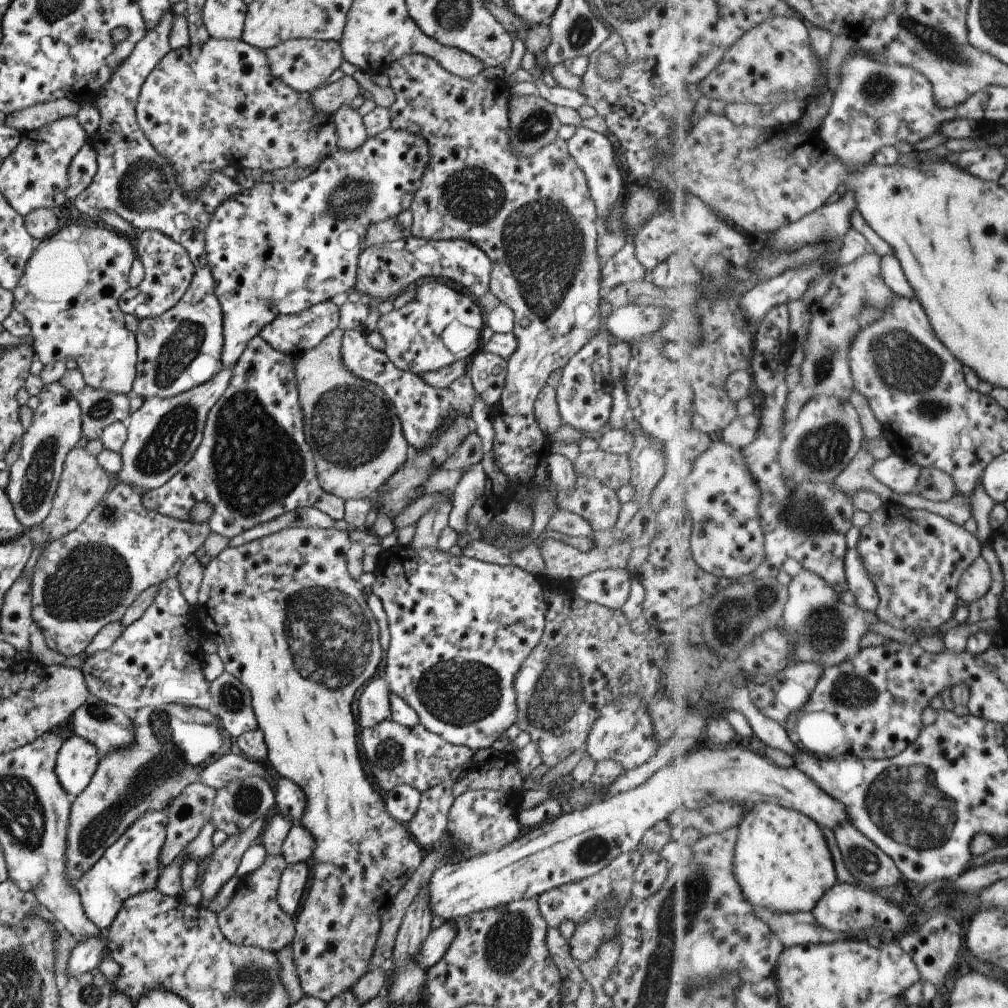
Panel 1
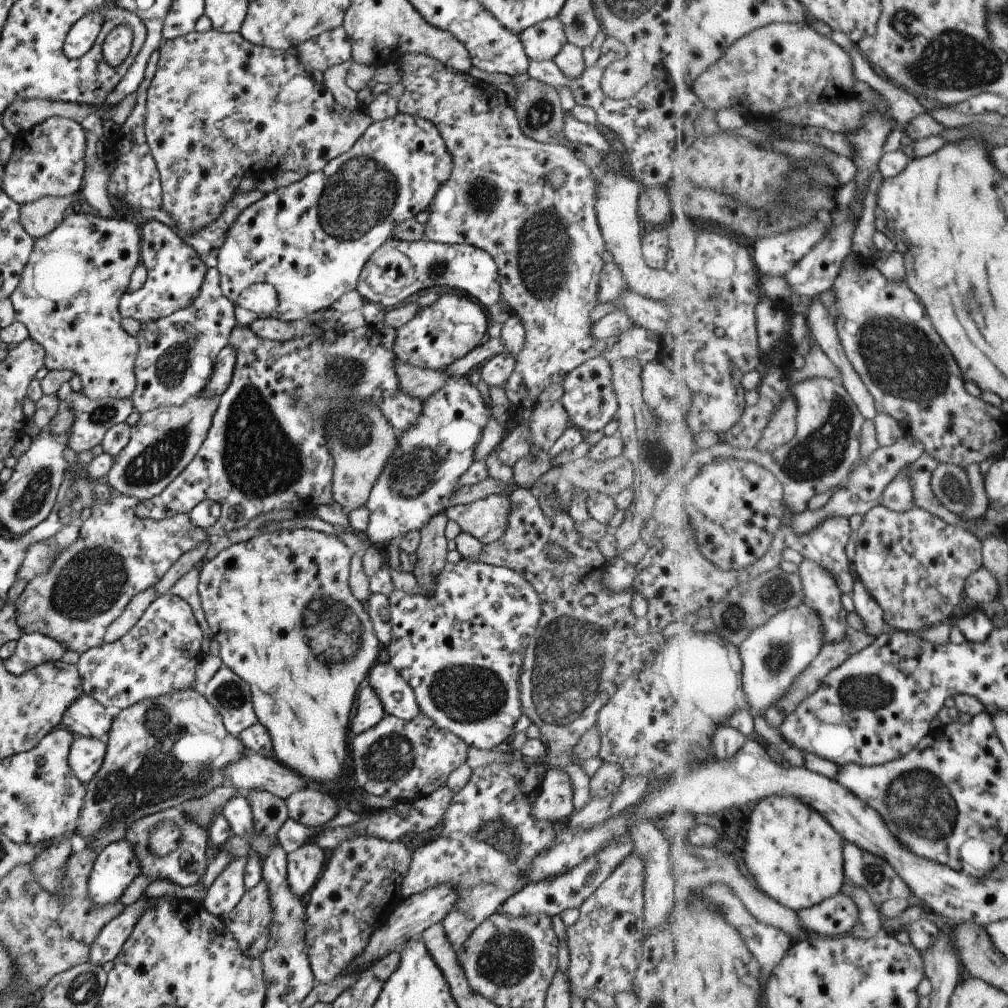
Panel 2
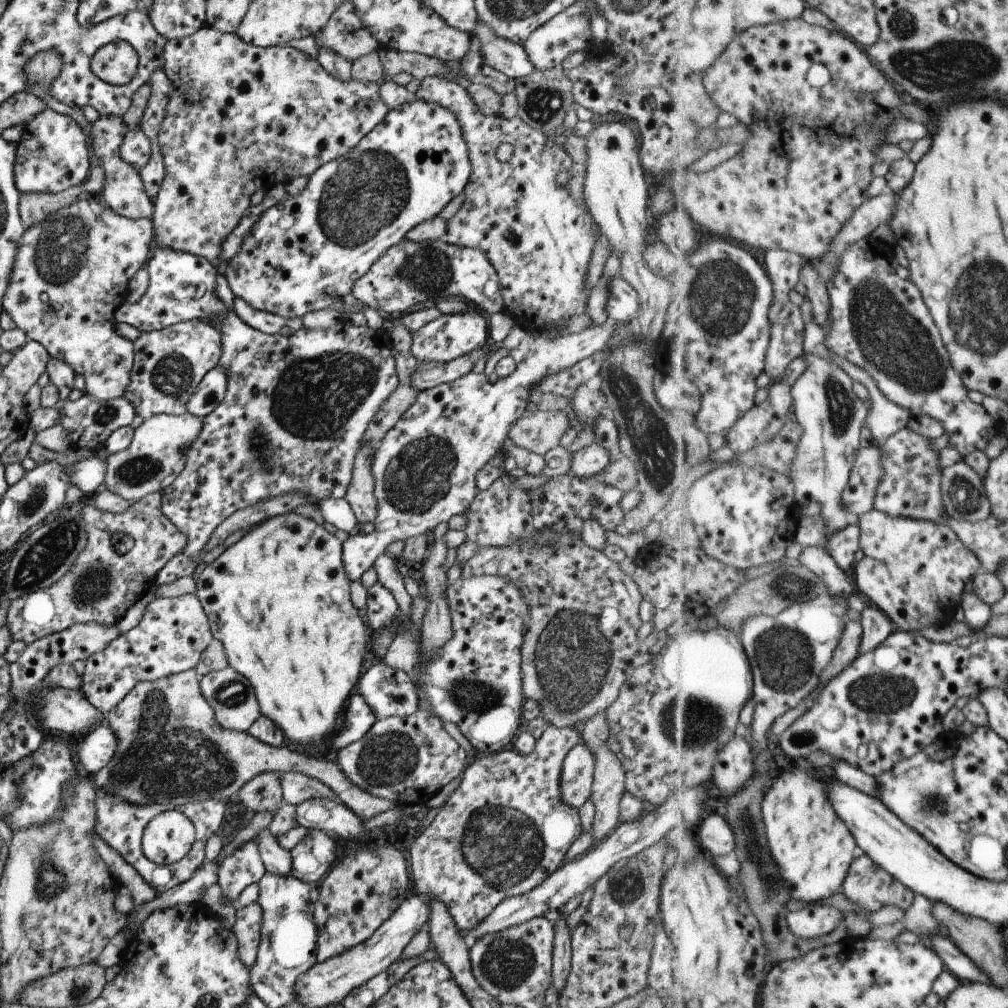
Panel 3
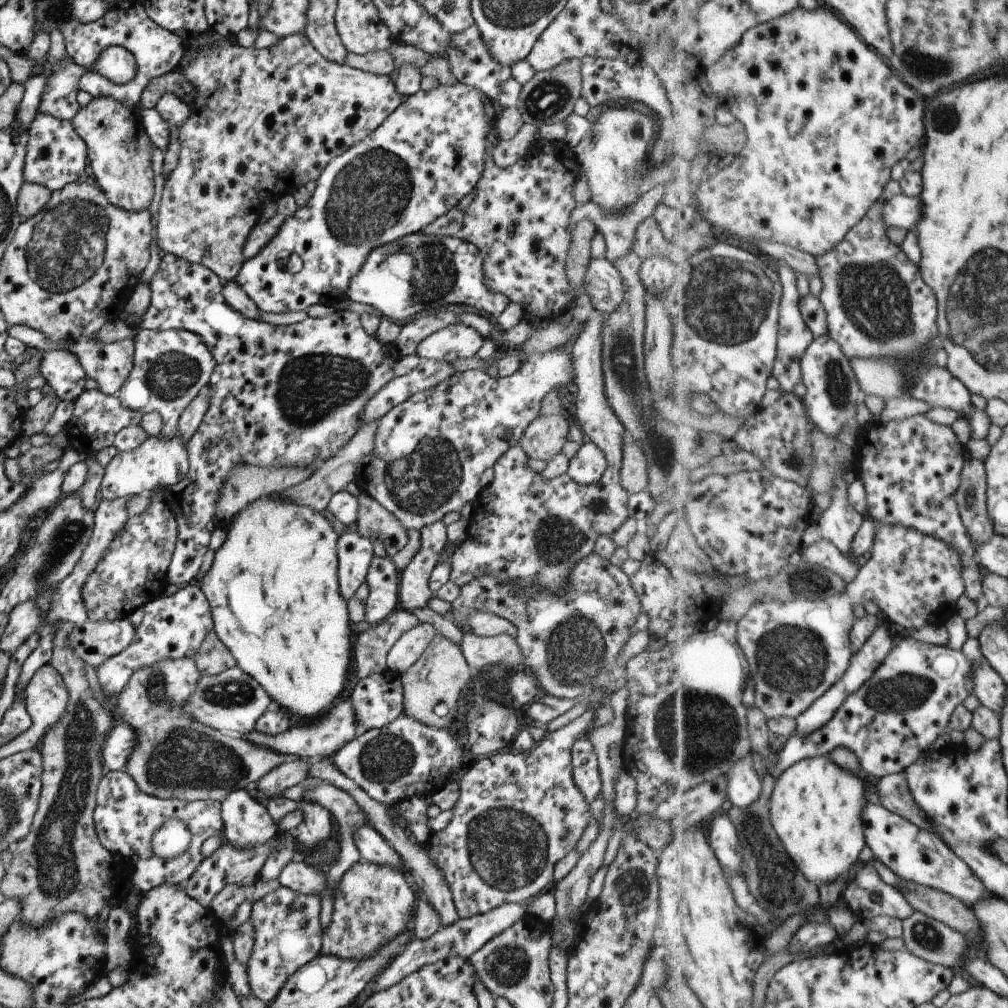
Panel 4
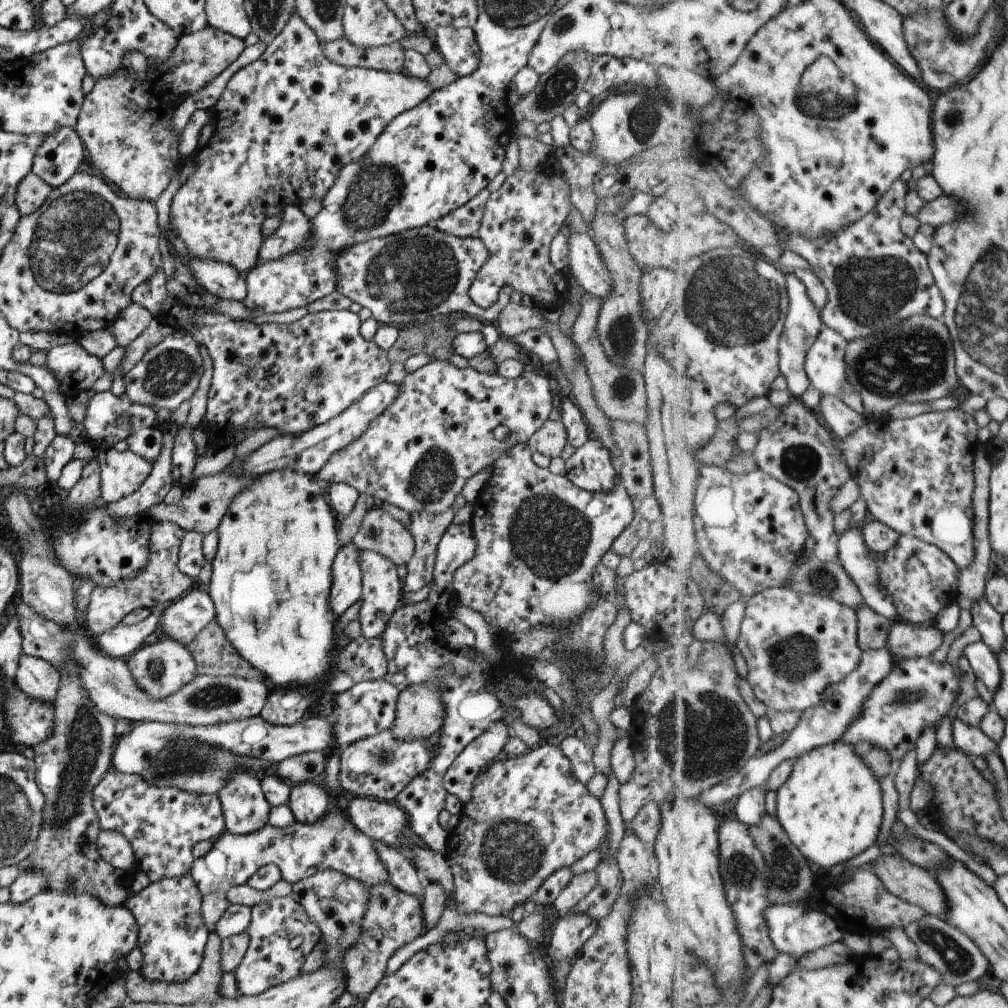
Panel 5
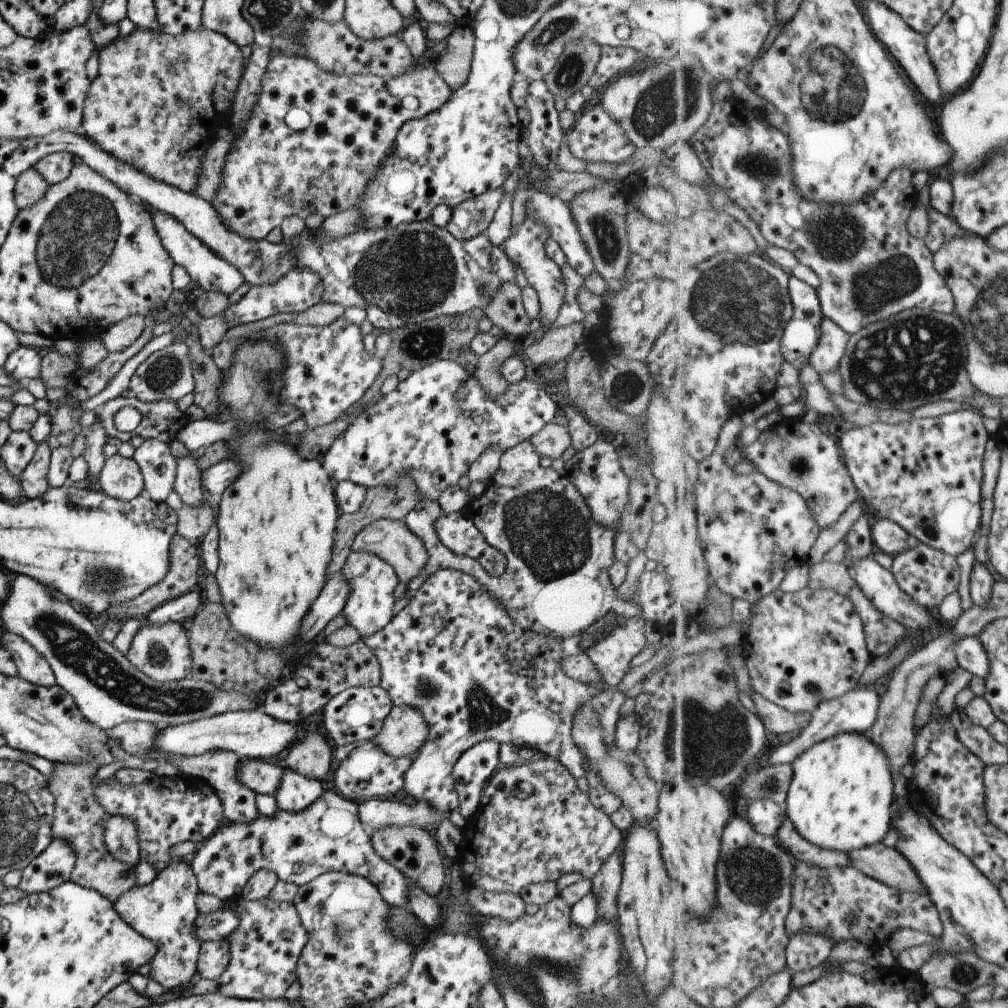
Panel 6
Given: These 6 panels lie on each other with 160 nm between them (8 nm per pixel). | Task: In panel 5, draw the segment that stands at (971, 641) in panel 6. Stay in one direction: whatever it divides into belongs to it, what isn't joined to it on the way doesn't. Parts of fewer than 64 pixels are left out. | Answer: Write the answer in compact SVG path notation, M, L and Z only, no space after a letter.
M981 640L966 648L966 658L975 677L994 695L1003 680L1001 660L998 656Z

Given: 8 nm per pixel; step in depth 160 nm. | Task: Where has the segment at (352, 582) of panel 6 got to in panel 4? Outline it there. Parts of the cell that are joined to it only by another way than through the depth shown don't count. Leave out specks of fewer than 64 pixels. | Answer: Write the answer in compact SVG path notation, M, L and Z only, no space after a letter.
M371 557L364 582L368 586L368 596L364 603L364 620L374 627L398 608L399 572L390 557Z

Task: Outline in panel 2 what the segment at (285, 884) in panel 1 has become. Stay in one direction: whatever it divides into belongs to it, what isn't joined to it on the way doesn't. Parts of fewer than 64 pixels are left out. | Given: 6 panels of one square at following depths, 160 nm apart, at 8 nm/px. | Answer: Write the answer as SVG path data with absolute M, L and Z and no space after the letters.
M307 843L286 853L287 884L295 896L305 898L313 888L324 867L321 850L314 843Z

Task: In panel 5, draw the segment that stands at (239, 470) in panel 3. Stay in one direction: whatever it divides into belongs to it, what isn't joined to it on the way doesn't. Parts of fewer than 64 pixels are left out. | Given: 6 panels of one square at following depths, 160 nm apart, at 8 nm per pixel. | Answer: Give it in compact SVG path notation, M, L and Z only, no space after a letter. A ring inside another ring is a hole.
M170 256L173 262L173 274L165 280L166 302L159 310L158 318L166 321L167 317L176 320L180 329L189 332L189 336L207 350L211 358L212 372L207 392L207 408L202 426L213 426L224 435L221 443L230 442L235 432L245 432L268 428L279 430L279 435L291 434L299 436L307 430L319 426L331 418L335 418L358 401L364 393L384 382L390 363L386 351L381 350L372 340L367 342L361 338L357 313L347 310L323 311L307 313L295 322L277 324L253 324L253 322L233 320L227 315L215 310L217 298L205 292L189 268L175 256ZM197 530L184 532L177 552L177 570L187 578L195 578L201 570L204 559L202 554L202 542L204 535Z

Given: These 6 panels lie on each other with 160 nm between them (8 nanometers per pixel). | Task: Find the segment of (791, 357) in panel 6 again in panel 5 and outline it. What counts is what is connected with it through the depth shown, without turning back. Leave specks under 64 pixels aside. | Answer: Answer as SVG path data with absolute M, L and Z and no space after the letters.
M786 271L784 290L789 295L789 311L779 344L780 372L787 378L788 390L795 396L795 399L801 400L801 395L812 387L806 372L806 357L825 325L822 322L819 308L815 308L813 300L807 294L805 284L796 276L794 271Z

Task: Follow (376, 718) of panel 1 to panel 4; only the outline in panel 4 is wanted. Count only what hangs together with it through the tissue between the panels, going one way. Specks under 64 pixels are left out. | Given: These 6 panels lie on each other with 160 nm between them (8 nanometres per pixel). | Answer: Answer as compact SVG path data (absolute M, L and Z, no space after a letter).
M348 700L338 702L320 717L321 720L307 721L307 724L303 724L302 726L291 726L287 730L274 735L266 735L253 728L247 734L241 736L241 738L244 738L247 742L255 746L263 747L267 750L275 751L280 755L287 756L289 759L292 757L300 757L306 760L321 760L337 752L339 748L347 744L349 740L360 732L357 728L353 709Z

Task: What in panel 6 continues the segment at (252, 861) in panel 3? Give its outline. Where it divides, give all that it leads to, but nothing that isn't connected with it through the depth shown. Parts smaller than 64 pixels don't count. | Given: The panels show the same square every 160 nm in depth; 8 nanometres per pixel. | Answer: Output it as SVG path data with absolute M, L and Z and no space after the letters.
M209 751L188 757L173 755L171 758L165 758L165 761L173 762L183 775L203 779L214 790L217 798L221 801L225 822L246 823L257 816L258 812L255 804L256 793L243 786L236 778L238 764L241 762L241 759L237 758L231 751Z

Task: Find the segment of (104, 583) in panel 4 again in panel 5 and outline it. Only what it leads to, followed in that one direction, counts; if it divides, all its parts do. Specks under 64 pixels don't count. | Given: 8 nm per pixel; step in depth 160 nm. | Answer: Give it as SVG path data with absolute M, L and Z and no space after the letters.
M155 521L147 534L147 562L135 578L119 578L113 586L94 586L90 593L85 614L85 634L91 638L103 634L105 630L122 623L123 618L139 608L155 611L180 598L192 589L190 578L177 570L177 552L184 532L177 524L168 521Z

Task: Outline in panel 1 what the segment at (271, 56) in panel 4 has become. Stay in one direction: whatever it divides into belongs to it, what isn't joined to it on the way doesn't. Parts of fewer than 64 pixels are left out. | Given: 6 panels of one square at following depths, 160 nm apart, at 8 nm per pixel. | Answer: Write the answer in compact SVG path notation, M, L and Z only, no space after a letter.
M208 37L201 44L189 43L187 46L178 49L170 48L142 82L134 109L139 128L143 131L149 144L155 149L155 152L160 154L167 164L171 165L174 170L176 185L187 199L191 199L193 195L198 194L197 191L206 184L211 173L220 173L220 170L225 166L233 166L237 170L259 169L265 173L285 167L302 169L315 166L316 163L320 163L337 148L337 133L332 115L326 115L324 112L318 111L310 101L310 93L297 92L290 86L284 85L283 82L274 79L268 69L264 52L243 42L240 38L233 40Z

